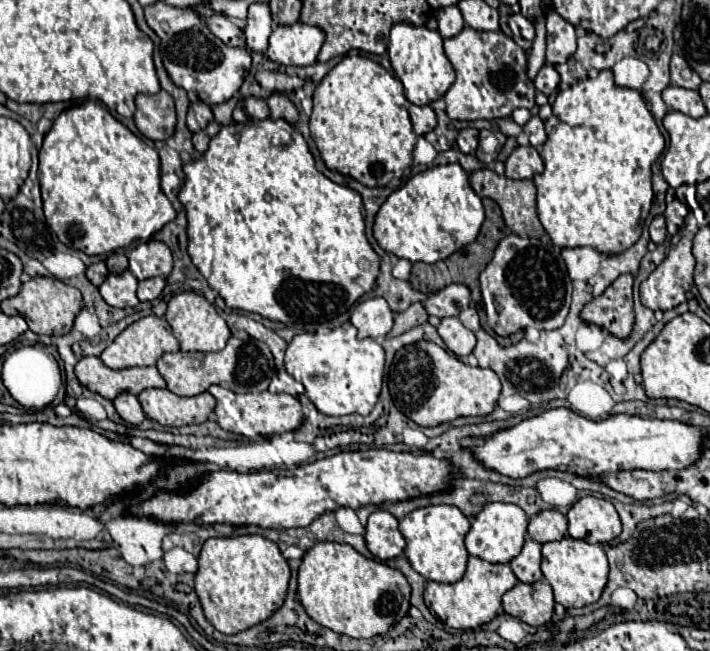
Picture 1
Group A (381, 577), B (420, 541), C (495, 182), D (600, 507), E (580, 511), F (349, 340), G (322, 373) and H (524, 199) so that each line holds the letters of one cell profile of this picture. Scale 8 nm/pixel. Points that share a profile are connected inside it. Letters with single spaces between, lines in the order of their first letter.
A
B
C H
D E
F G

